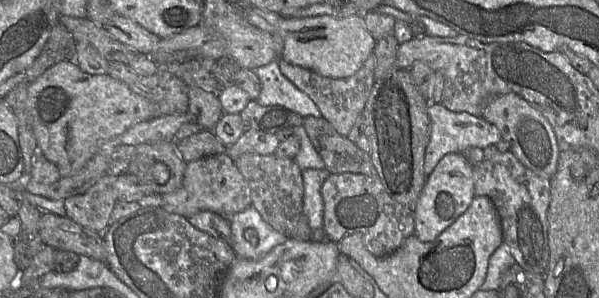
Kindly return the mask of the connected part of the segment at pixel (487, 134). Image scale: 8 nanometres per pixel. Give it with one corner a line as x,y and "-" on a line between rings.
441,103
429,104
429,116
431,120
431,138
425,153
425,175
428,177
440,160
449,153
464,153
469,148
486,148
491,144
496,144
502,139
498,128
468,112
454,112
447,109

